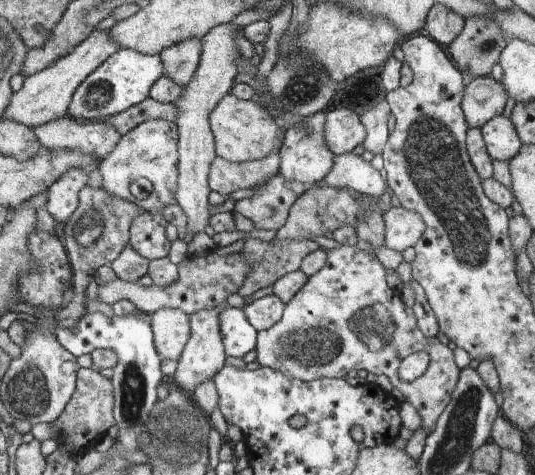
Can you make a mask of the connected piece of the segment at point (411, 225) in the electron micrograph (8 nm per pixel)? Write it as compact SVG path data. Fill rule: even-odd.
M391 207L383 212L385 246L397 252L407 250L423 236L425 222L415 210L403 207Z

